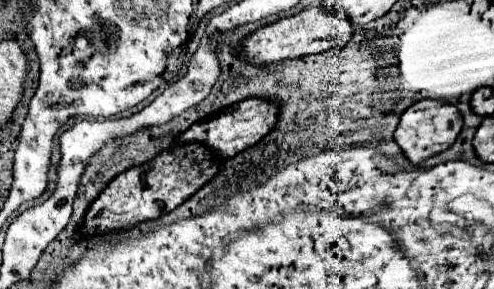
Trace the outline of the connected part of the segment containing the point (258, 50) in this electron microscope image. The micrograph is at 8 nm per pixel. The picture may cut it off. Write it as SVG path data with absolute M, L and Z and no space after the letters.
M310 7L294 17L280 19L272 25L258 29L244 41L244 59L250 63L278 63L284 59L296 59L310 53L322 53L340 41L348 43L354 35L354 25L350 23L346 11L328 11L324 7Z

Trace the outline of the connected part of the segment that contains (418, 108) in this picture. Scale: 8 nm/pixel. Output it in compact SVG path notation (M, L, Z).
M422 99L402 113L394 139L402 147L404 155L410 159L410 163L416 165L428 157L434 157L434 155L446 151L450 145L454 145L460 129L462 129L462 115L454 105L434 101L434 99Z

